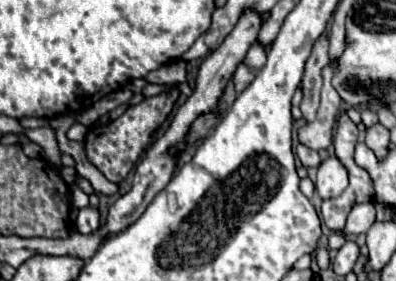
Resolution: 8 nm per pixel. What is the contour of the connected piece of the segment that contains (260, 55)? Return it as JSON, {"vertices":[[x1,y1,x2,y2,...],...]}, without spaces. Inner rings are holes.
{"vertices":[[257,40,257,42,249,48,249,52,247,52,247,56,245,56,245,64,247,64,251,70,259,70,259,68,265,66,265,60,267,60,265,46]]}

